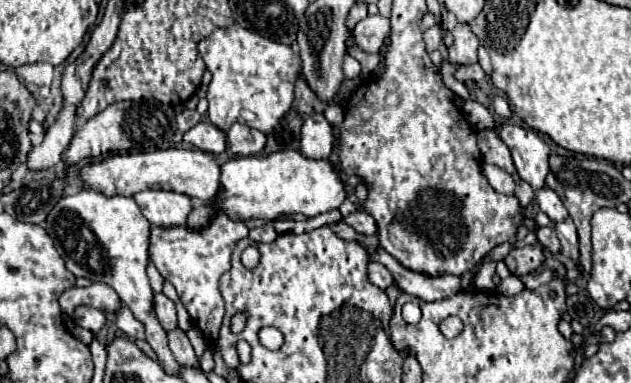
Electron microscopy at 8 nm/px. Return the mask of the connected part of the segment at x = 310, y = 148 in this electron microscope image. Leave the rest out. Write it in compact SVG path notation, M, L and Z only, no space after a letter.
M313 114L305 120L301 130L301 152L309 158L329 158L335 146L333 124L325 114Z

